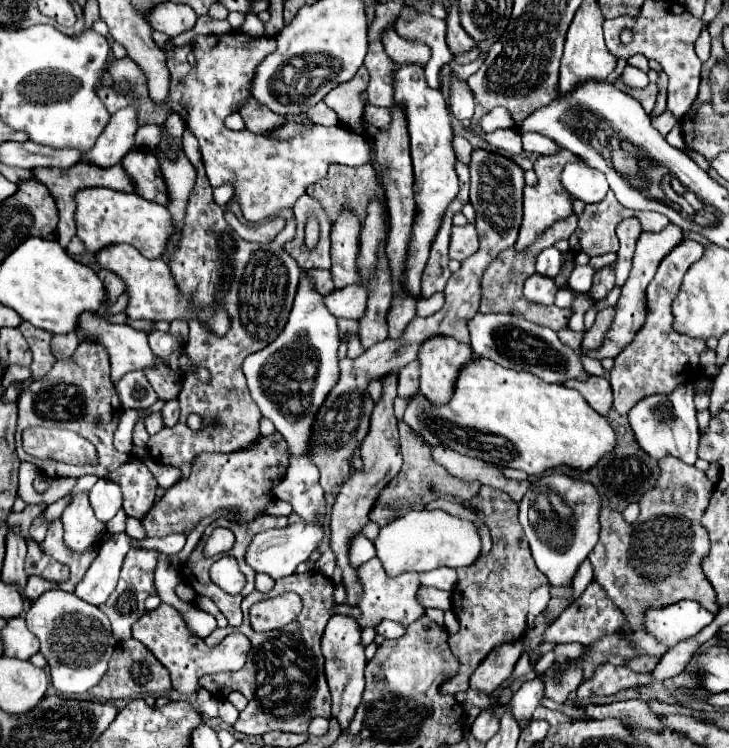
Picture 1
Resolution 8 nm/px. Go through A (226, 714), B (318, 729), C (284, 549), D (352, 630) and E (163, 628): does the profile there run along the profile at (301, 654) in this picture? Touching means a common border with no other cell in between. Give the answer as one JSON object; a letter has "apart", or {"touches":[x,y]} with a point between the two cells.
{"A":{"touches":[236,720]},"B":{"touches":[315,717]},"C":{"touches":[286,576]},"D":{"touches":[323,667]},"E":{"touches":[231,671]}}

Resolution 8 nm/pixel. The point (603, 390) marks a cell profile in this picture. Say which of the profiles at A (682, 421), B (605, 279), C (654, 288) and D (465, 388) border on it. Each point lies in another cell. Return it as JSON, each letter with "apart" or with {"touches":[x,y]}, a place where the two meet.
{"A":"apart","B":"apart","C":{"touches":[611,392]},"D":{"touches":[584,399]}}

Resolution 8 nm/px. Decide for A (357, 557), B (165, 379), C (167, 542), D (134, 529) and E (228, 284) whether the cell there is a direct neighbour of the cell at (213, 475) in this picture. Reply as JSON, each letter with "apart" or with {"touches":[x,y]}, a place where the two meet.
{"A":"apart","B":"apart","C":{"touches":[168,534]},"D":{"touches":[144,528]},"E":{"touches":[218,452]}}

